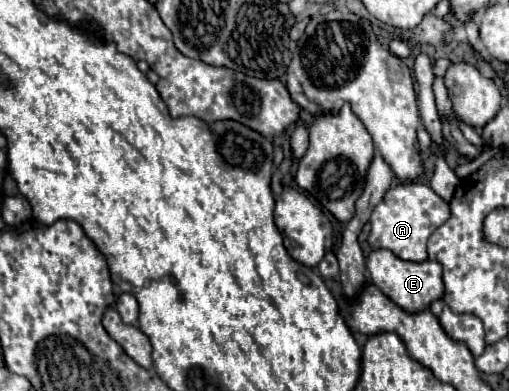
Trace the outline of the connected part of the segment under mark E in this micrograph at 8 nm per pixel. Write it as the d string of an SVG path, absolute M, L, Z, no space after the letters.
M374 249L366 257L366 269L370 273L370 281L396 305L402 309L408 309L410 313L416 313L420 309L426 309L434 299L440 299L444 295L444 283L442 283L442 265L438 261L404 261L396 257L390 249Z

